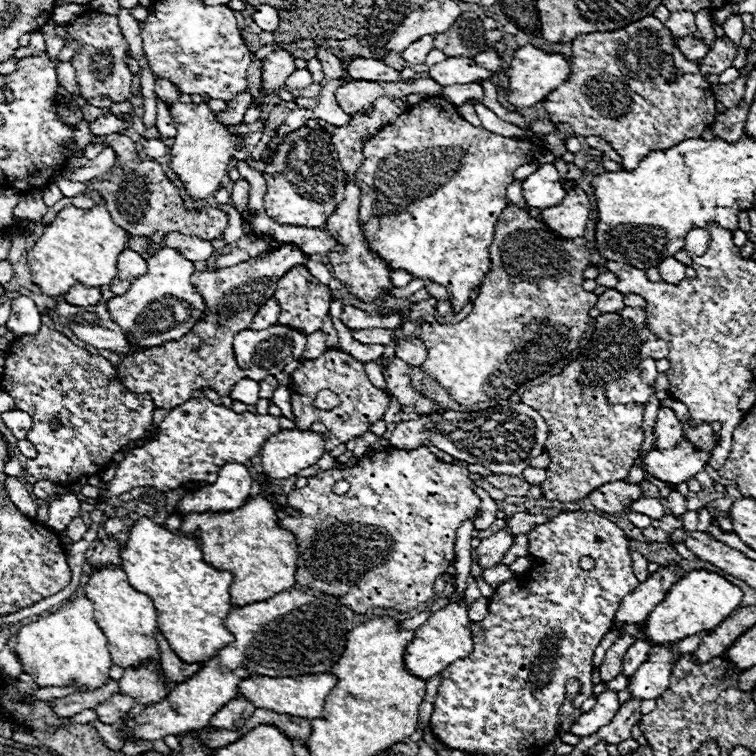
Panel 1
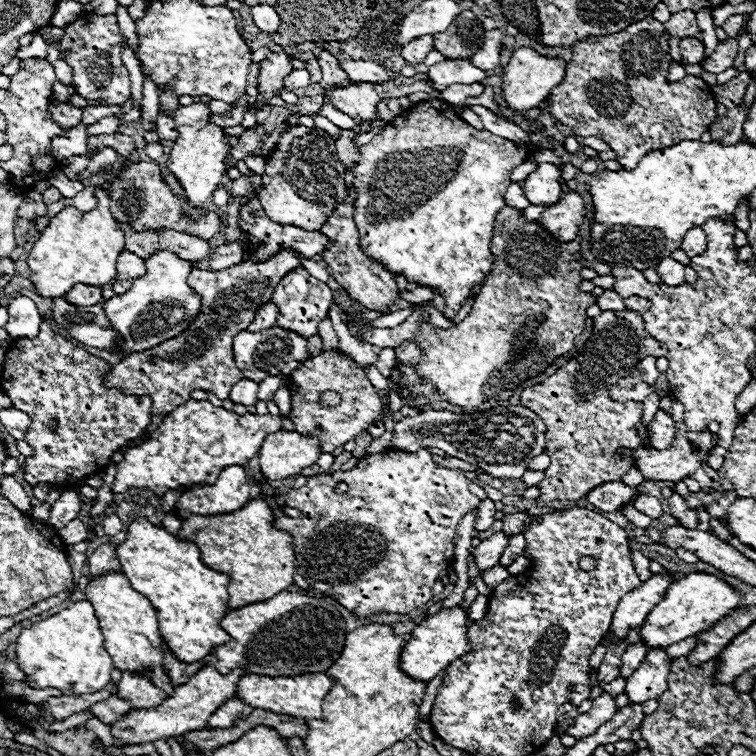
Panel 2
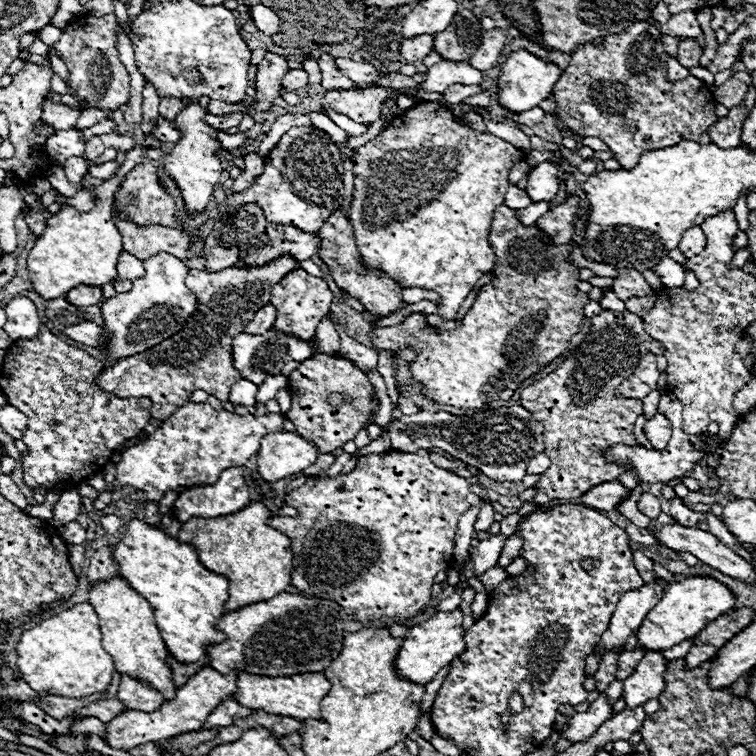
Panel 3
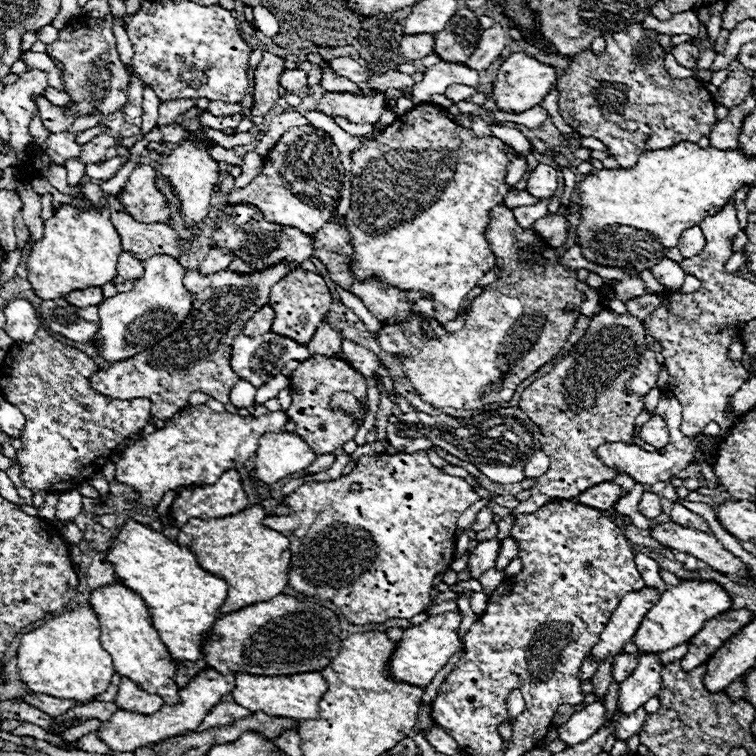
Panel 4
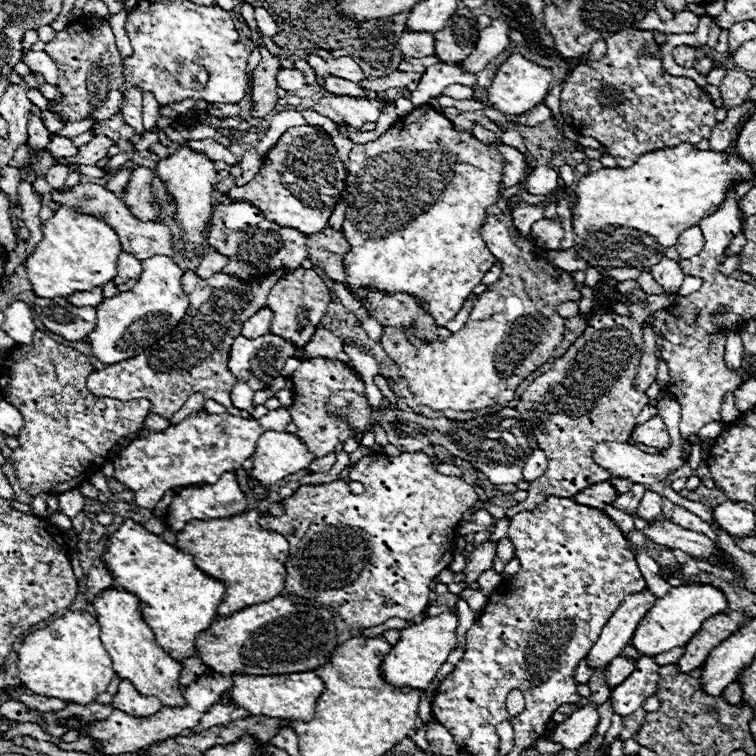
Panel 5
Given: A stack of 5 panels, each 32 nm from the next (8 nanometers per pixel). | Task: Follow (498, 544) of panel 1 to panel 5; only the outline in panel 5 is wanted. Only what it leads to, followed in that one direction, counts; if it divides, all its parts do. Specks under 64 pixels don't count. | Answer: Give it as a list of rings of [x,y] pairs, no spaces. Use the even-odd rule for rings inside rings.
[[[484,542],[478,548],[474,548],[468,554],[468,564],[464,568],[464,574],[466,574],[464,582],[474,582],[484,570],[492,568],[494,556],[496,556],[496,542]]]

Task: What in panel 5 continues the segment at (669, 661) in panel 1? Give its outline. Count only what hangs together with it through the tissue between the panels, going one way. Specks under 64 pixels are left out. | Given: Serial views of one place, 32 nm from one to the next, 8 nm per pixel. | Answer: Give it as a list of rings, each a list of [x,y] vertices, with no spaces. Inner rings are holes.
[[[642,656],[636,664],[636,672],[632,672],[632,676],[628,676],[628,680],[624,680],[624,684],[620,684],[614,690],[612,694],[614,712],[620,716],[632,714],[636,708],[644,704],[648,696],[656,694],[658,670],[660,666],[654,662],[652,656]]]

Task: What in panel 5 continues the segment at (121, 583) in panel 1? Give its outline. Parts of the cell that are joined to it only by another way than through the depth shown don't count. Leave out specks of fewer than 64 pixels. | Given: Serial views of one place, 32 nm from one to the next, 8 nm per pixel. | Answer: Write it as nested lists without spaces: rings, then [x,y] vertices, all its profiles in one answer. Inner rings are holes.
[[[110,586],[92,600],[92,606],[102,628],[102,644],[112,656],[112,668],[116,676],[120,680],[130,680],[146,696],[158,696],[164,706],[184,706],[182,686],[178,684],[180,662],[170,658],[170,654],[164,652],[162,646],[158,646],[152,628],[148,628],[142,616],[138,596]]]

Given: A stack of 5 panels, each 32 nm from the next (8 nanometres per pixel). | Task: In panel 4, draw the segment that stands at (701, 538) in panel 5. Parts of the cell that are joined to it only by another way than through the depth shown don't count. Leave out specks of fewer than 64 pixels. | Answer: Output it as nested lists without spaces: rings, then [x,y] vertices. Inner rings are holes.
[[[668,522],[650,530],[650,536],[670,550],[680,550],[696,556],[714,570],[732,574],[740,580],[748,580],[748,568],[742,564],[742,560],[726,550],[712,534]]]

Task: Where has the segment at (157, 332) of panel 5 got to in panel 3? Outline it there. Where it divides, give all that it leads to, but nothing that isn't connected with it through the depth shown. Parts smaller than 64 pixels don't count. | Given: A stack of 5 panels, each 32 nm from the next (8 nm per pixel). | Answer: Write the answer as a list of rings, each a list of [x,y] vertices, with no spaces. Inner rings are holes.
[[[160,252],[144,260],[144,268],[146,274],[132,282],[132,290],[116,294],[102,302],[102,316],[106,322],[104,328],[112,332],[106,352],[118,360],[144,352],[160,344],[160,340],[174,336],[184,328],[184,322],[196,312],[198,300],[194,292],[184,284],[190,268],[180,258],[168,252]]]

